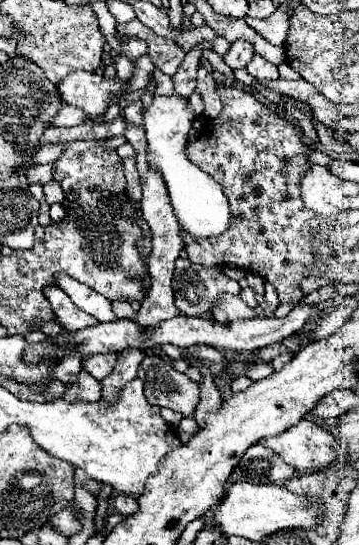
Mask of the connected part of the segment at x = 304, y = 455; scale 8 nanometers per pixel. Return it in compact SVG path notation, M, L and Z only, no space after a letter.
M299 420L289 430L265 438L263 446L281 456L295 470L323 470L341 454L335 436L309 420Z

